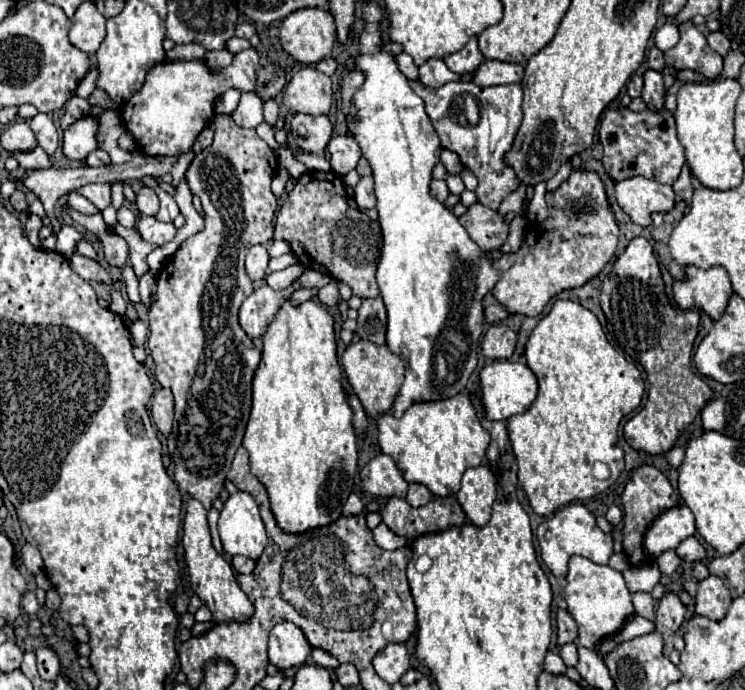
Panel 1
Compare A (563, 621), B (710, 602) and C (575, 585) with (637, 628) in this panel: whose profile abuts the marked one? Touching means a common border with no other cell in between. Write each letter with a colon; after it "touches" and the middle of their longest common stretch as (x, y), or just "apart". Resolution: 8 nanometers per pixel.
A: apart
B: apart
C: touches (615, 633)

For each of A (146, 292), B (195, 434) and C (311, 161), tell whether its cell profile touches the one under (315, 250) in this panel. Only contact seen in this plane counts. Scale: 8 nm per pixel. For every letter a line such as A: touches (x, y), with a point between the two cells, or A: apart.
A: apart
B: touches (273, 219)
C: touches (319, 170)

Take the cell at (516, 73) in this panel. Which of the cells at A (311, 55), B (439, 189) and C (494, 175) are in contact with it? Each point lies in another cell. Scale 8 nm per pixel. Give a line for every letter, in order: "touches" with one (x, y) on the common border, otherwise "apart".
A: apart
B: apart
C: touches (494, 85)

